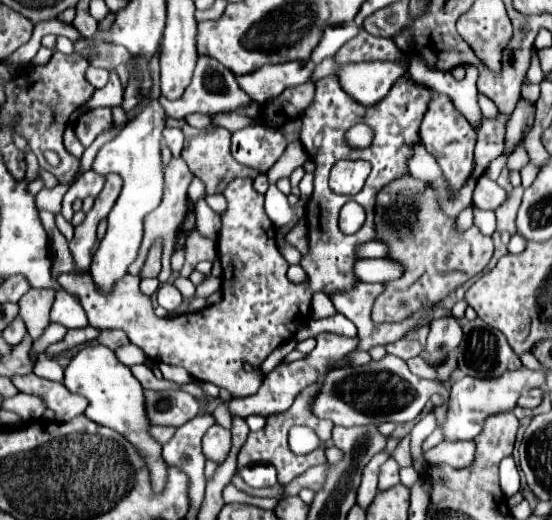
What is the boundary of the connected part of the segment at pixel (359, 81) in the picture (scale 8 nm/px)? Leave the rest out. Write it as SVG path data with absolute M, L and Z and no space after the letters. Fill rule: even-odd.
M410 57L400 63L376 61L349 63L344 66L338 66L332 58L326 58L322 64L316 66L316 72L312 74L312 82L334 72L340 78L342 88L354 100L358 100L360 104L372 106L388 94L392 84L406 72L409 65ZM360 66L362 66L362 72L360 72Z

